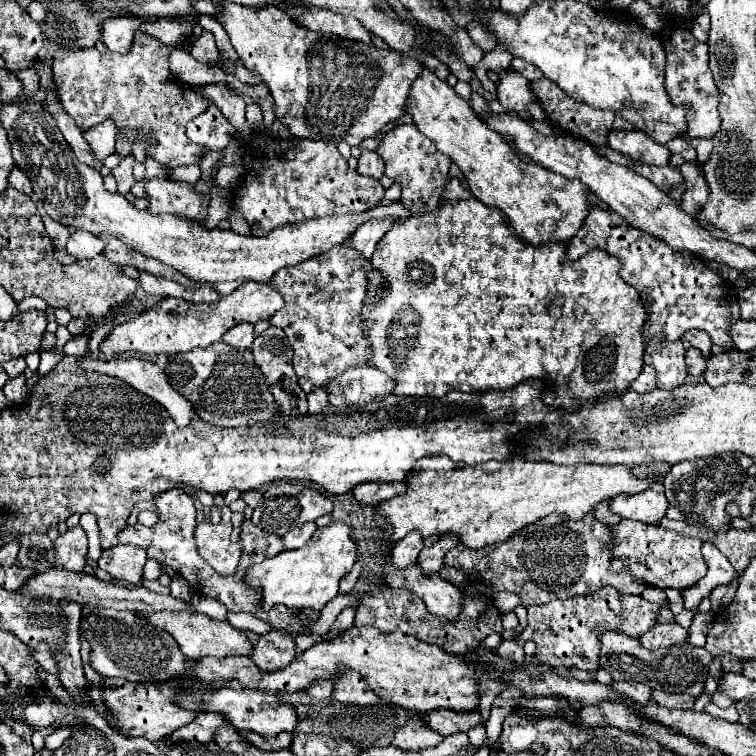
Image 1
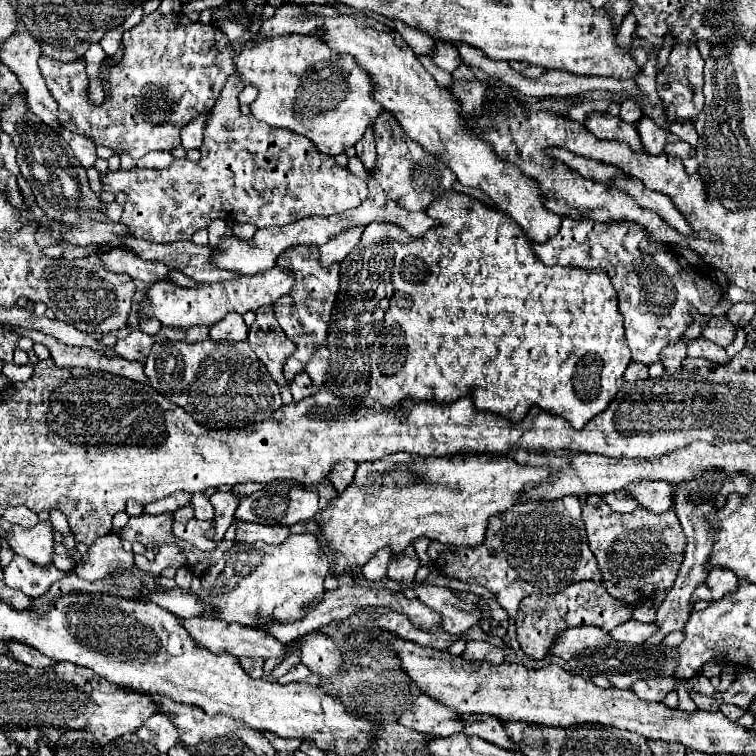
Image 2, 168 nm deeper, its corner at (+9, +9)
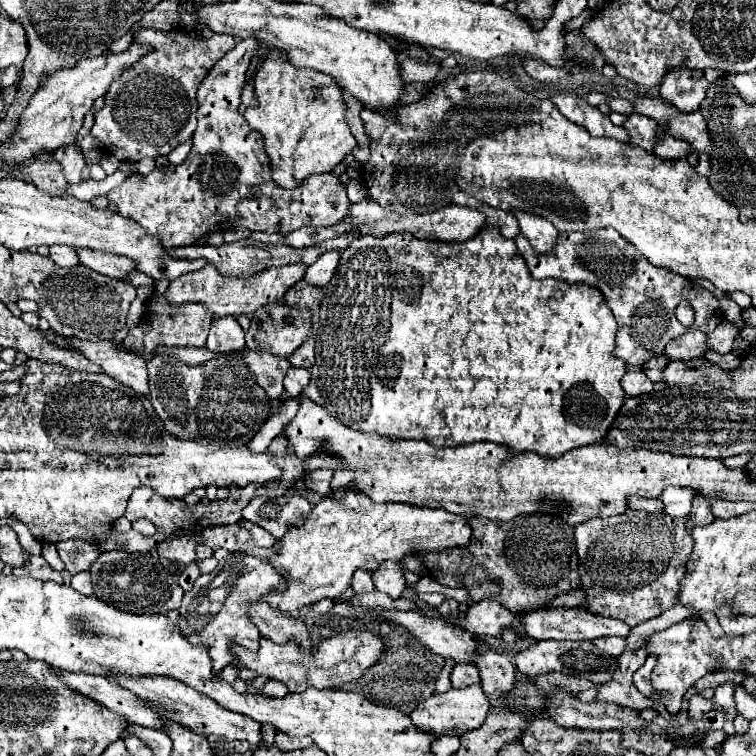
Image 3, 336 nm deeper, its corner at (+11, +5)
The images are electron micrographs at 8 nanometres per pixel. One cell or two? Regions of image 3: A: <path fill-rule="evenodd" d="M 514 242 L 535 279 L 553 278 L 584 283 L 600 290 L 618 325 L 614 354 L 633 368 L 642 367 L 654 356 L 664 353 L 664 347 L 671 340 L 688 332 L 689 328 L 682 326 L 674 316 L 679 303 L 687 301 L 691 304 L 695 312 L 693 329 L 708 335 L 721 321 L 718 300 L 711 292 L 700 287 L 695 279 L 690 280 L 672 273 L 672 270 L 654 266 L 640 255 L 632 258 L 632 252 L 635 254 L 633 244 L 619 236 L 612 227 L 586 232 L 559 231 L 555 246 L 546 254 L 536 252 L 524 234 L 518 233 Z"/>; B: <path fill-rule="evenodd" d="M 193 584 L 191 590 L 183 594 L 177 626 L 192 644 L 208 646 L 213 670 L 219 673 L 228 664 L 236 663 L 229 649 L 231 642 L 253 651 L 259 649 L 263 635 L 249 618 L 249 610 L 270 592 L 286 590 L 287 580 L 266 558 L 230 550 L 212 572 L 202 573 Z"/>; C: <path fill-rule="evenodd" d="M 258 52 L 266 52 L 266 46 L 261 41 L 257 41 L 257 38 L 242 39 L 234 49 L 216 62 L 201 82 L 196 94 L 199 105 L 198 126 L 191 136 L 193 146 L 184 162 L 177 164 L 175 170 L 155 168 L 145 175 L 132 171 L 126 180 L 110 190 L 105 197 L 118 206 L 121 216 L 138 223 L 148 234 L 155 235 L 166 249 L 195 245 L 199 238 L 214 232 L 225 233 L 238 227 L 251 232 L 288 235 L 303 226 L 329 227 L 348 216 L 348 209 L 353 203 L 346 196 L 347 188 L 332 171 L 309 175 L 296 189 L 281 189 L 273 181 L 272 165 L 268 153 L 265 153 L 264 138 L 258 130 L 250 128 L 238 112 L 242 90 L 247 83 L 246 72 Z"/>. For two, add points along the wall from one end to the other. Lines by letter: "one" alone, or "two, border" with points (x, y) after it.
A: one
B: one
C: one

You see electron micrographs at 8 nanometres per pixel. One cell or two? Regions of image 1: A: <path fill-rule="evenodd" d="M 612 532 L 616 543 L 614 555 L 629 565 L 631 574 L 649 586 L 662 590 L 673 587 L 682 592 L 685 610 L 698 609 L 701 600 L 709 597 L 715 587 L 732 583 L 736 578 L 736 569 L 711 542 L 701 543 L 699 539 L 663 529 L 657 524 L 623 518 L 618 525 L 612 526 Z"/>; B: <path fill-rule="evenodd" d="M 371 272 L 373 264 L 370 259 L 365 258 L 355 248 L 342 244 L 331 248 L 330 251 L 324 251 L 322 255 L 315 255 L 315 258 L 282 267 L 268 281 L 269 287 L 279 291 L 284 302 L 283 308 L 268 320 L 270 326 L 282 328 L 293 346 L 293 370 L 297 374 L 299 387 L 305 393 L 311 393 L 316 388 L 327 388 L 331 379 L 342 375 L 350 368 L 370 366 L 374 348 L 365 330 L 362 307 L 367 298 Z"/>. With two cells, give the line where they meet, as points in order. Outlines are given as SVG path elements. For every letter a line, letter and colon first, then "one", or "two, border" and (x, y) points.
A: two, border (701, 543), (699, 550), (706, 564), (705, 574), (693, 585), (681, 591)
B: one

